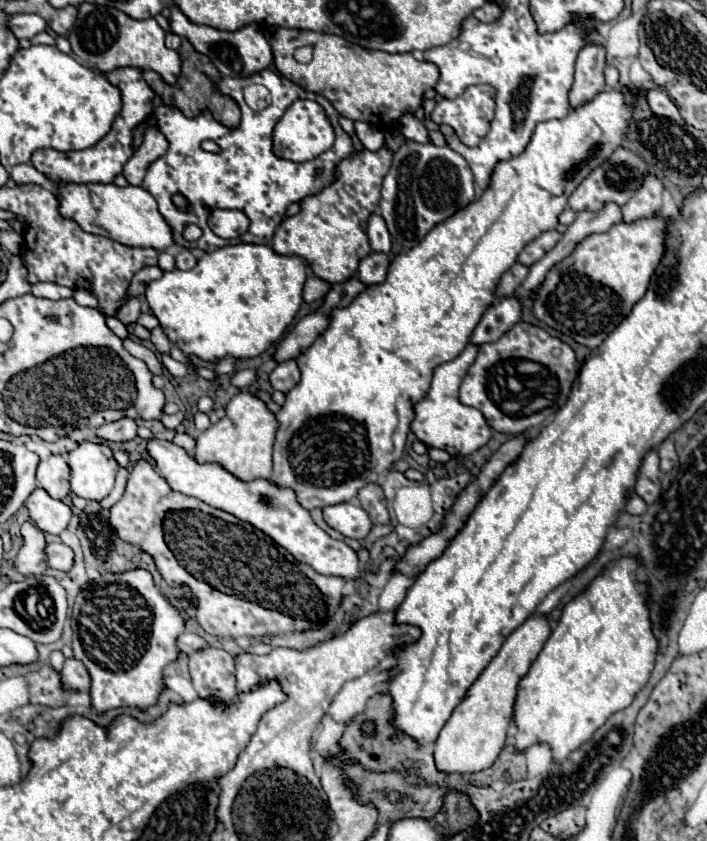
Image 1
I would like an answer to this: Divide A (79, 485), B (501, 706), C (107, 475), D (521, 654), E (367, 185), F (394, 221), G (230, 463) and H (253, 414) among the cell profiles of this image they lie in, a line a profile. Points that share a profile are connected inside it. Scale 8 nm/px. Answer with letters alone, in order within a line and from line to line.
A C
B D
E
F
G H

